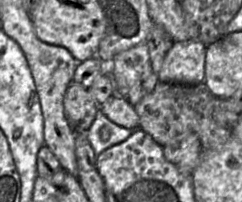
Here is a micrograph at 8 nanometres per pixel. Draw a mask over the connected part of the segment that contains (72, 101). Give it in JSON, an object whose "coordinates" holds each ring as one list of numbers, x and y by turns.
{"coordinates":[[72,82,64,95,64,111,76,132,85,133,92,125,99,105,88,88]]}

